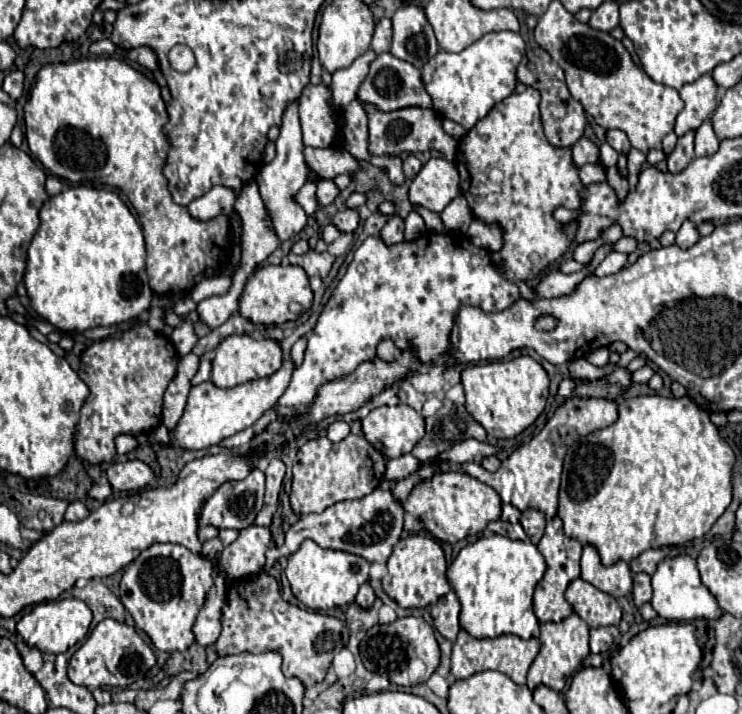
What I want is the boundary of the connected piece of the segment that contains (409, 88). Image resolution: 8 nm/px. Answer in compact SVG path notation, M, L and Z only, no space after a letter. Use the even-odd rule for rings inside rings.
M389 51L375 57L365 81L361 83L361 87L357 91L357 99L363 105L377 107L379 111L397 111L401 107L421 107L421 109L431 109L433 107L431 97L421 83L421 71L417 67L413 67L411 63L407 63L403 59L397 59Z

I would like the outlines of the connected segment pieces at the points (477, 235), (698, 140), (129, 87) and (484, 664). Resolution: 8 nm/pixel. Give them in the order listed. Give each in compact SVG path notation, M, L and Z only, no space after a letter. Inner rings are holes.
M473 219L473 223L467 229L467 237L477 247L485 247L489 251L501 251L501 247L503 247L501 235L503 235L503 231L499 225L487 225L479 219Z
M705 119L695 135L695 155L697 157L705 157L705 155L713 155L713 151L717 151L719 147L719 139L713 131L711 119Z
M87 57L87 59L77 59L77 61L69 61L69 63L49 63L49 65L43 65L35 77L35 87L31 91L31 97L29 101L25 103L25 137L27 137L27 143L29 143L29 149L31 153L43 163L45 169L49 169L53 175L57 177L63 177L67 179L69 183L77 183L77 185L87 185L87 183L101 183L101 185L109 185L109 187L117 187L121 189L127 199L131 201L131 205L135 207L137 215L139 215L139 221L143 225L143 235L145 235L145 243L147 243L147 273L149 273L149 285L153 289L153 293L159 293L159 295L167 295L167 293L175 293L175 291L185 291L191 287L191 279L199 273L205 273L207 277L213 275L215 267L223 261L223 257L227 255L229 251L229 217L227 215L219 215L211 221L197 221L189 215L189 211L181 205L177 205L173 199L171 199L171 193L167 189L167 179L163 177L161 169L163 169L163 163L165 163L165 157L167 157L167 151L169 151L169 143L165 139L165 133L163 133L163 125L167 123L167 109L165 109L165 103L161 99L161 93L159 93L159 85L149 79L147 75L143 75L141 71L133 69L129 63L125 61L119 61L119 59L113 59L113 57Z
M459 631L459 637L453 643L451 673L453 673L455 679L467 679L467 677L475 675L477 671L493 669L493 671L505 673L517 685L525 685L527 671L529 671L531 663L535 661L539 647L541 647L539 639L527 639L525 641L517 635L501 635L501 637L495 637L495 639L475 639L467 631Z

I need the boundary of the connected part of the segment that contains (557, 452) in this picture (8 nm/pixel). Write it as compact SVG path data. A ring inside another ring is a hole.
M571 397L569 401L565 401L555 411L555 415L547 421L543 431L533 437L531 443L519 447L515 453L511 453L501 463L497 473L489 473L477 463L465 463L463 471L469 473L471 477L479 479L481 483L493 487L505 503L511 503L515 483L517 483L519 477L523 477L521 499L525 499L527 505L535 503L535 509L543 511L547 515L547 519L551 519L557 513L557 491L559 491L559 479L561 479L561 463L563 463L563 455L565 455L567 447L571 445L571 441L575 441L583 435L589 435L591 431L597 431L603 425L615 423L615 419L617 419L617 403L611 403L607 399L577 399L577 397ZM531 493L533 493L533 499L529 499Z

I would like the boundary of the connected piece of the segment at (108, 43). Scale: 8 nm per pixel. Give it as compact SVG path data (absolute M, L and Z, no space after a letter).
M101 39L101 41L95 41L91 47L89 47L89 51L91 53L95 53L95 55L113 55L115 53L115 45L113 45L113 41L111 39Z

